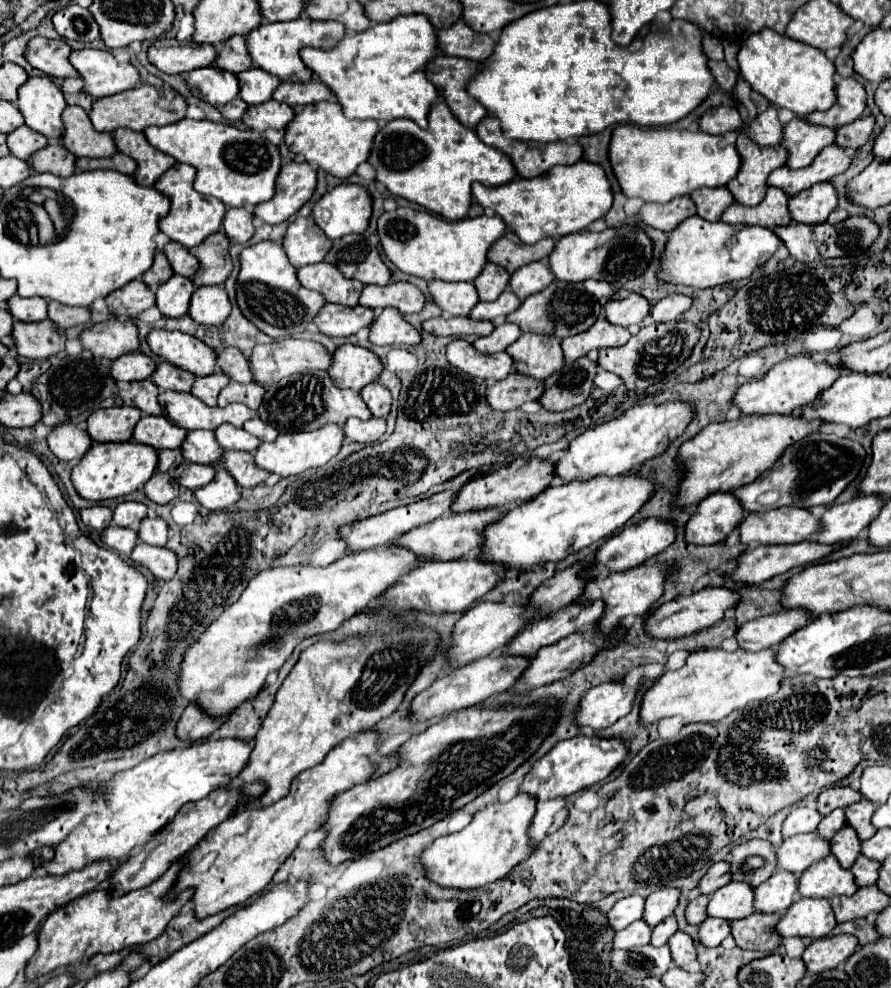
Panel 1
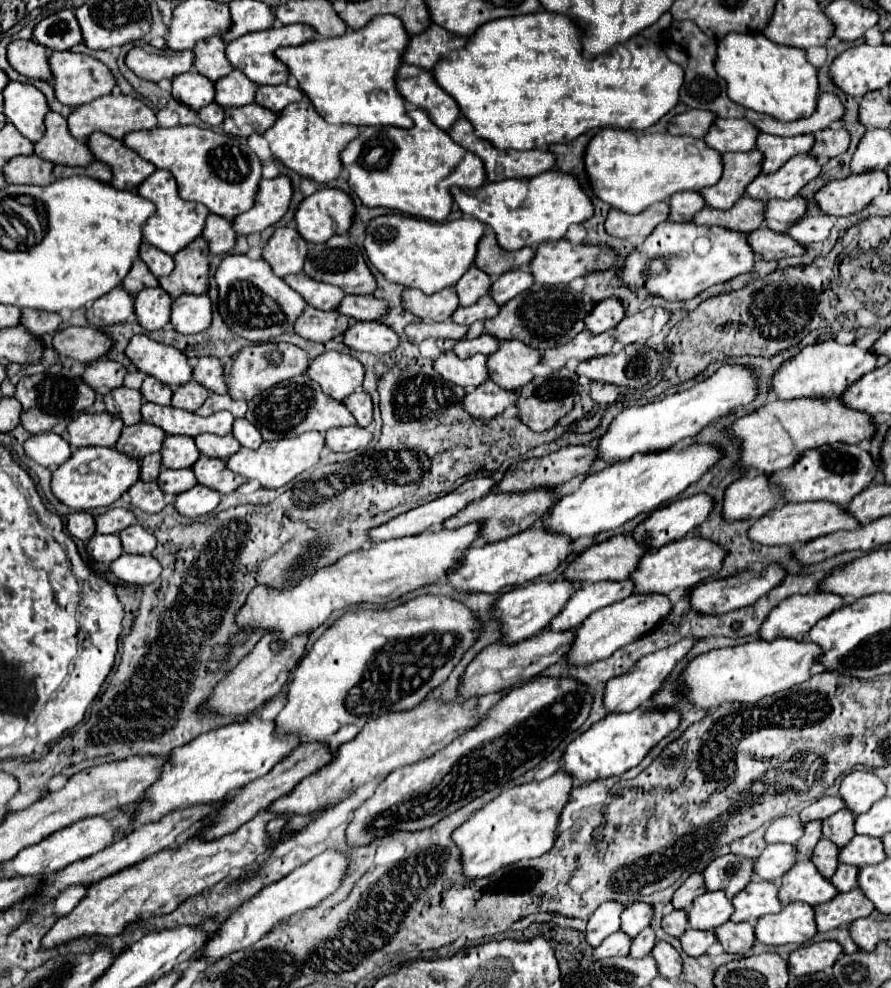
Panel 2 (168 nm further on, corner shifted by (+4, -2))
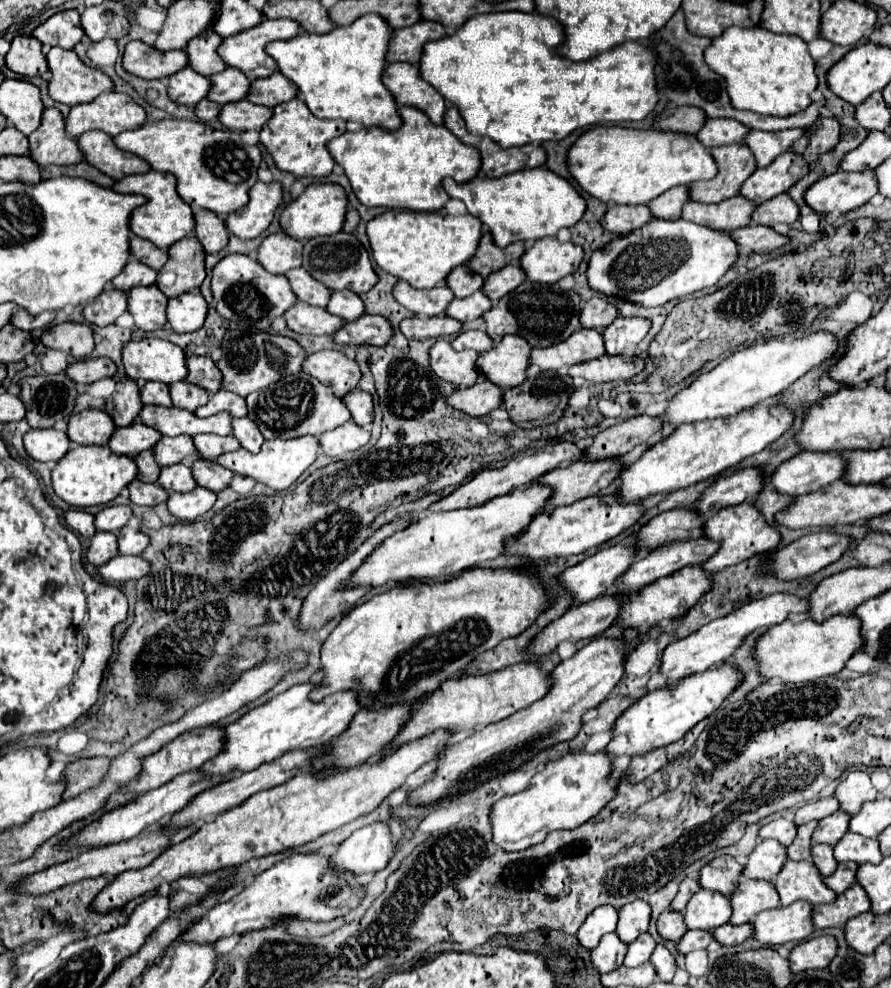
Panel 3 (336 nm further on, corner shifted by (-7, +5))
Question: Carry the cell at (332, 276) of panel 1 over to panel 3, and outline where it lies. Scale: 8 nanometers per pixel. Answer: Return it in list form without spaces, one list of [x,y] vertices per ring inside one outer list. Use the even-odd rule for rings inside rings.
[[[295,268],[285,274],[291,282],[291,288],[295,290],[295,296],[301,302],[315,304],[315,306],[327,306],[331,298],[331,288],[327,288],[323,282],[315,280],[305,268]]]

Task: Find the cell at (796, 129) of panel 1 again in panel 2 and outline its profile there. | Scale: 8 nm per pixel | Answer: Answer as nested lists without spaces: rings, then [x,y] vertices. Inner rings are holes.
[[[760,133],[756,137],[756,151],[764,155],[762,173],[774,173],[776,167],[782,167],[790,157],[798,153],[810,151],[814,145],[812,135],[796,135],[796,137],[776,137],[768,133]]]

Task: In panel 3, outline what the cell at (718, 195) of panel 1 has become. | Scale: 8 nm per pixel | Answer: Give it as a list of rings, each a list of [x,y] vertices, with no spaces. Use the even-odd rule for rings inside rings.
[[[675,186],[667,190],[663,196],[657,196],[655,200],[651,200],[647,206],[651,208],[651,212],[655,212],[655,218],[663,218],[663,220],[681,218],[681,210],[685,202],[691,200],[687,190],[689,190],[687,186]]]

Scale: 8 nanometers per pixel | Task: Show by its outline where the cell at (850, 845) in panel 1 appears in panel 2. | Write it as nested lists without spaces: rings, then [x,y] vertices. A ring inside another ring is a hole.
[[[820,839],[810,859],[816,865],[816,869],[820,871],[820,875],[826,875],[826,879],[830,879],[838,867],[836,857],[838,857],[838,847],[828,839]]]

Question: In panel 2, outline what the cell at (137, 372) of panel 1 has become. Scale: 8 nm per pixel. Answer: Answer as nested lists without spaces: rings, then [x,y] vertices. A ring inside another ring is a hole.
[[[98,359],[98,361],[92,361],[90,365],[86,365],[82,379],[92,389],[98,389],[98,387],[116,389],[116,387],[122,387],[124,375],[126,375],[126,369],[120,363],[110,361],[110,359]]]

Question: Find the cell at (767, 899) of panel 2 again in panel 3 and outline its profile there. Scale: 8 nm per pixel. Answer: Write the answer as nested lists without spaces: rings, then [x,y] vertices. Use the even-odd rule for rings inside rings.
[[[743,878],[731,896],[733,914],[731,924],[743,924],[753,922],[755,916],[763,910],[771,910],[779,906],[779,894],[773,882],[769,880],[751,880]]]

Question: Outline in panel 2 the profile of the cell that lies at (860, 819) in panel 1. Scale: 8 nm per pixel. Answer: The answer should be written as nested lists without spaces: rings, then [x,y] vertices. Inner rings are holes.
[[[840,809],[836,815],[822,821],[822,837],[834,845],[844,847],[854,837],[854,815],[848,809]]]

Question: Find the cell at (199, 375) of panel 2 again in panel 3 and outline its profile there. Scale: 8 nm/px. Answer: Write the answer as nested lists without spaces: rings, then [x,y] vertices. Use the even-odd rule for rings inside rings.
[[[191,356],[187,366],[189,366],[187,382],[205,388],[209,394],[215,394],[215,392],[221,390],[223,374],[217,368],[213,358],[209,358],[209,356]]]

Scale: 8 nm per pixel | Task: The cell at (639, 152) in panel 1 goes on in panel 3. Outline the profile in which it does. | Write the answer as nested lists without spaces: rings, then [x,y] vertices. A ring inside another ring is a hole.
[[[609,126],[609,128],[595,128],[587,130],[569,150],[569,172],[579,182],[579,186],[589,192],[591,196],[603,200],[603,202],[615,202],[615,204],[647,204],[653,198],[661,196],[667,188],[673,188],[677,184],[673,182],[699,182],[699,180],[711,180],[719,172],[715,166],[715,160],[711,152],[691,134],[679,134],[679,132],[661,132],[661,130],[635,130],[635,128],[621,128],[621,126]]]

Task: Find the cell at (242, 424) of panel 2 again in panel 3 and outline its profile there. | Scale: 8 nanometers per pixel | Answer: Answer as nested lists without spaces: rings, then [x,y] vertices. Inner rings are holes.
[[[235,418],[233,420],[233,436],[239,438],[241,446],[247,448],[249,452],[259,452],[261,444],[263,444],[263,436],[257,428],[257,424],[249,418]]]

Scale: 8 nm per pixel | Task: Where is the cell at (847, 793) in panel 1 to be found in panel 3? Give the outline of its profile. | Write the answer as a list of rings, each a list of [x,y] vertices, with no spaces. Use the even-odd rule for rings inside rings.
[[[835,796],[823,798],[823,800],[809,802],[809,804],[801,806],[795,814],[795,822],[797,822],[797,826],[801,826],[801,824],[807,824],[809,820],[821,820],[821,818],[825,818],[837,810],[839,810],[839,800]]]

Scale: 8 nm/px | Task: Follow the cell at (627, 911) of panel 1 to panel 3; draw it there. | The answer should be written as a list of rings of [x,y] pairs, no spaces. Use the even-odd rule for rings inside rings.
[[[603,904],[603,906],[595,908],[577,932],[579,942],[583,946],[587,946],[589,950],[593,950],[605,934],[615,932],[617,920],[619,920],[619,910],[615,910],[611,904]]]

